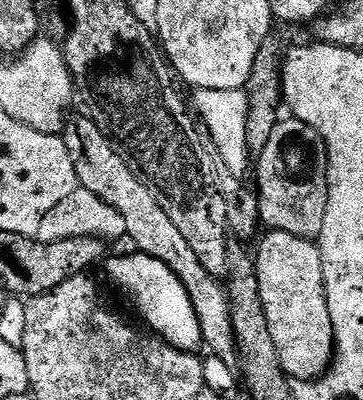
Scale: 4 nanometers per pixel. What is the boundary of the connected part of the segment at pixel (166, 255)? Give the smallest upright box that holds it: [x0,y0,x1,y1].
[61,118,239,364]

